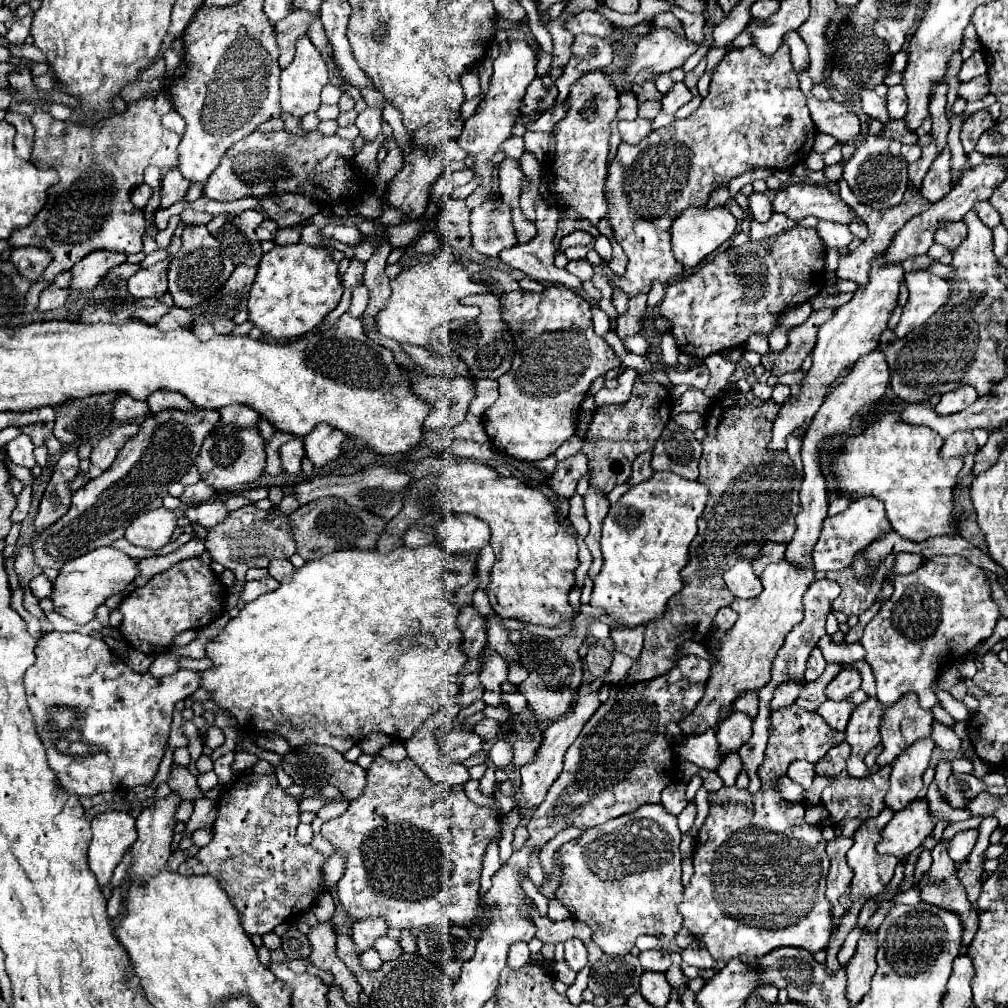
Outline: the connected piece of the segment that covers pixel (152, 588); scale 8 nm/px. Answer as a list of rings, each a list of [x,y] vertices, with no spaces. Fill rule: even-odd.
[[[208,552],[196,558],[186,558],[184,562],[152,576],[144,586],[126,596],[118,608],[124,616],[120,626],[124,640],[144,654],[158,656],[170,648],[170,642],[176,634],[184,630],[200,630],[216,620],[220,612],[226,610],[226,598],[230,590],[210,568],[210,564],[212,556]]]

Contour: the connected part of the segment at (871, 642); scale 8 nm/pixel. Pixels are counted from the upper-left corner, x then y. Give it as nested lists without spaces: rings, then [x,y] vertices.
[[[932,556],[916,572],[894,578],[894,594],[880,608],[880,612],[864,628],[860,644],[866,650],[864,660],[870,664],[876,678],[876,698],[884,706],[892,706],[904,694],[914,692],[924,710],[932,710],[938,702],[932,684],[938,678],[942,664],[950,662],[950,656],[964,656],[976,644],[990,638],[996,620],[1000,616],[998,606],[990,598],[990,584],[982,568],[970,564],[962,556]]]

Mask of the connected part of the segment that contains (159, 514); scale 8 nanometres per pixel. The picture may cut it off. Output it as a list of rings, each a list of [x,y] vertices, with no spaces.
[[[158,508],[138,516],[126,528],[124,538],[134,546],[158,550],[170,542],[174,528],[176,528],[176,516],[166,508]]]

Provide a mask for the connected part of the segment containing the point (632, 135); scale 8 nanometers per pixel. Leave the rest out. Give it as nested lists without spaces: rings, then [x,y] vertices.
[[[636,118],[632,122],[622,120],[622,122],[618,122],[618,128],[620,128],[622,142],[636,146],[636,144],[640,144],[642,138],[646,138],[650,134],[650,120],[644,120],[644,118]]]

